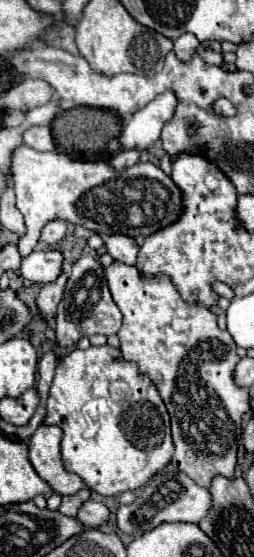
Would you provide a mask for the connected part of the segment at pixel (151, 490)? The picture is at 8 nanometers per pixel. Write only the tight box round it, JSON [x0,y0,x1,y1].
[115,470,211,536]

